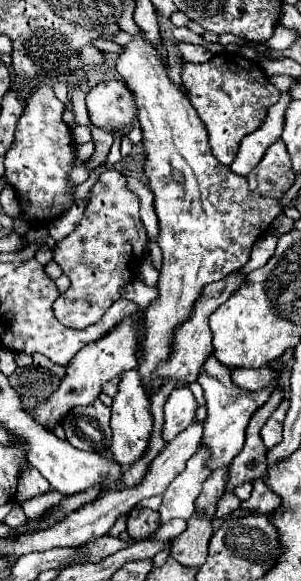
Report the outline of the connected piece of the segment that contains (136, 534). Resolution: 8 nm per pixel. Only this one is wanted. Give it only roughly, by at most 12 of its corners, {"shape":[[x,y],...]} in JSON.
{"shape":[[132,508],[128,534],[146,538],[158,530],[158,512]]}

